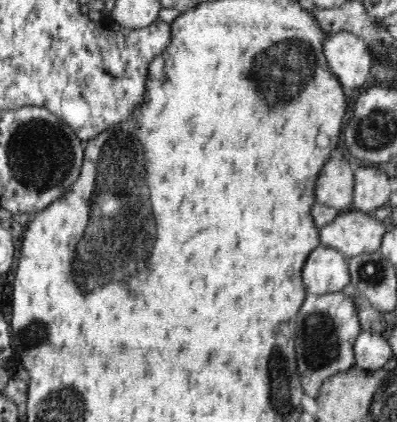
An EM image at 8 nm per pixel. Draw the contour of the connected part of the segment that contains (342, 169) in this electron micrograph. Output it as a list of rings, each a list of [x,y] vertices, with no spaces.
[[[334,148],[318,174],[314,193],[316,201],[336,208],[340,212],[348,211],[353,204],[354,178],[347,156],[341,148]]]

